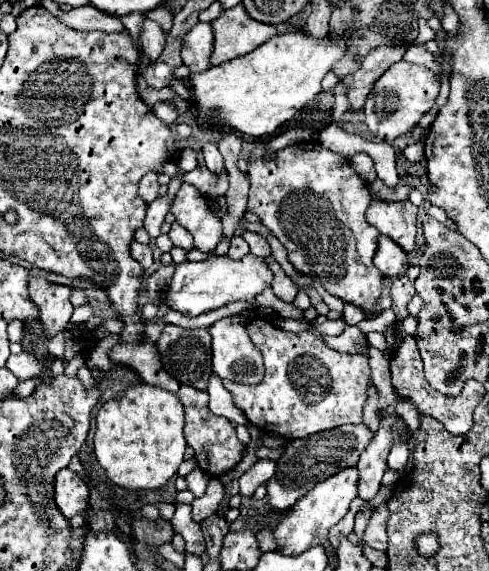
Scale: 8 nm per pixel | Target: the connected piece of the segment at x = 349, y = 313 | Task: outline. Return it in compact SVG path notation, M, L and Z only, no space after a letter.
M345 303L345 309L343 309L343 321L347 323L347 325L357 325L359 321L363 321L367 315L359 309L359 307L355 307L355 305L351 305L351 303Z

